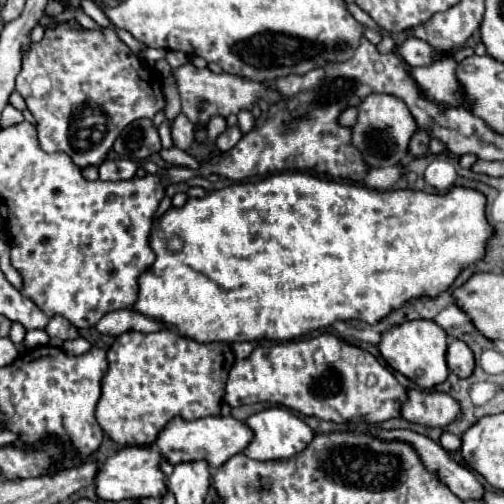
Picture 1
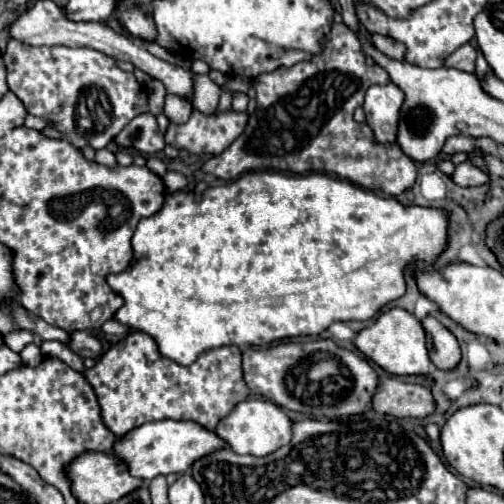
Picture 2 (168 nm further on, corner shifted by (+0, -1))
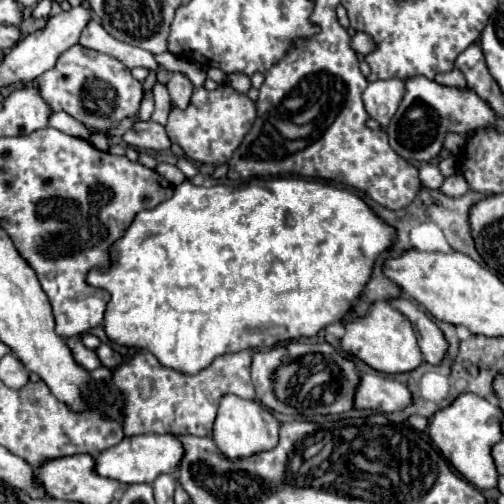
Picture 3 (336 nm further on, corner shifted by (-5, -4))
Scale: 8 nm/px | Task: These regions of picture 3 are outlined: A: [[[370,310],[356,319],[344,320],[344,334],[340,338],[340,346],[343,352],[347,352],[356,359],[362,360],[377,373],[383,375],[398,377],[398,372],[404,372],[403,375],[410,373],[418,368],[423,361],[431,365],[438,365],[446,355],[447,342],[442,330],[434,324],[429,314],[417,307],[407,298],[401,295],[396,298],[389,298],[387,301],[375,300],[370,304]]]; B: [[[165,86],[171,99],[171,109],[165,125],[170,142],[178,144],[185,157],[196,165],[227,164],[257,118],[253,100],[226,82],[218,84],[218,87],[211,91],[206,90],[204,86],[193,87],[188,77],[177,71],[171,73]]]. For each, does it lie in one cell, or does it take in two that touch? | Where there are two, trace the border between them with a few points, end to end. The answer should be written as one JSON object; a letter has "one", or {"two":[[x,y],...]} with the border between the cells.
{"A":{"two":[[386,301],[393,305],[412,324],[423,360]]},"B":{"two":[[194,87],[185,107],[171,105]]}}

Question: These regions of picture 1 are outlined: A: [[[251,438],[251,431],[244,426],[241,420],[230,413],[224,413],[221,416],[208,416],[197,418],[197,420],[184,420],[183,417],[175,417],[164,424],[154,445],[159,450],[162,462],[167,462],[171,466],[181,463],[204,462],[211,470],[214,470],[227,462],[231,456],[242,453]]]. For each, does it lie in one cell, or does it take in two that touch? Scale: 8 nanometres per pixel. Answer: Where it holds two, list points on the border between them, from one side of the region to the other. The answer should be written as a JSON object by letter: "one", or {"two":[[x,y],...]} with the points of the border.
{"A":"one"}

